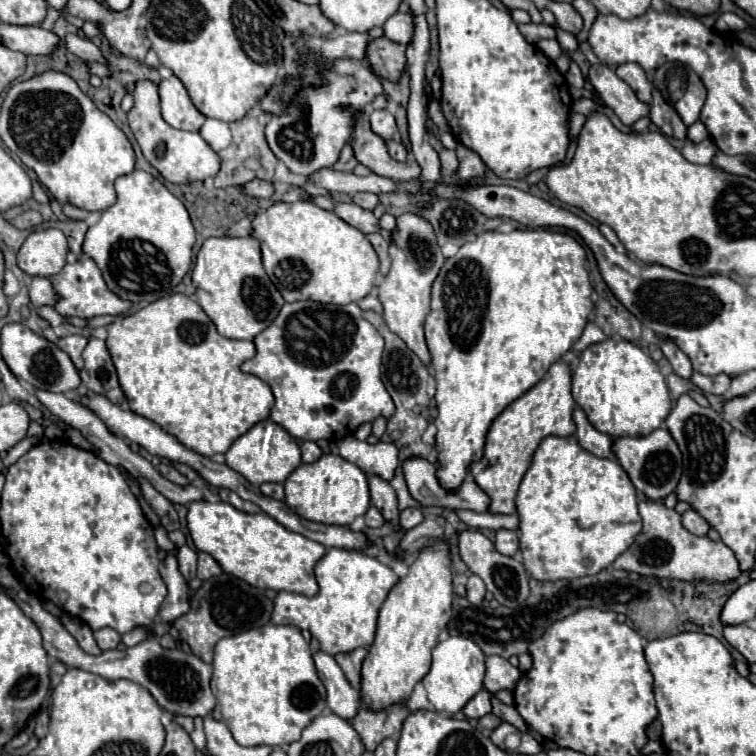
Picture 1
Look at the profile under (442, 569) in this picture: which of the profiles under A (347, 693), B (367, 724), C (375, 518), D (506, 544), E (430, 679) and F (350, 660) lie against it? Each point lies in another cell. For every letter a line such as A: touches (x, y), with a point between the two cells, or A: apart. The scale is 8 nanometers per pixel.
A: touches (359, 695)
B: touches (382, 707)
C: apart
D: apart
E: touches (431, 659)
F: touches (360, 668)

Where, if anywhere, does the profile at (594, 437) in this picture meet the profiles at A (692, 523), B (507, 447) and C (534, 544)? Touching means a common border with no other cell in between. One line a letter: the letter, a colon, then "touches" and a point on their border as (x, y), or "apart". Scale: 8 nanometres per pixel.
A: apart
B: touches (573, 420)
C: touches (591, 452)

